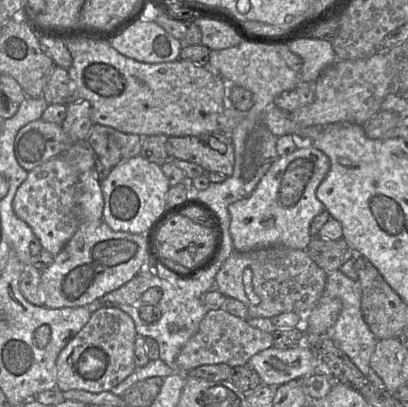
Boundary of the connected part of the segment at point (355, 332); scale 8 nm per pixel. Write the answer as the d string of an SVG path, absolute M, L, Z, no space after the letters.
M340 270L333 271L327 274L324 295L331 298L339 298L342 301L342 310L336 323L330 331L331 339L334 341L337 347L348 356L359 371L364 376L367 376L371 369L370 358L378 340L371 332L362 316L362 289L359 281L347 277Z

